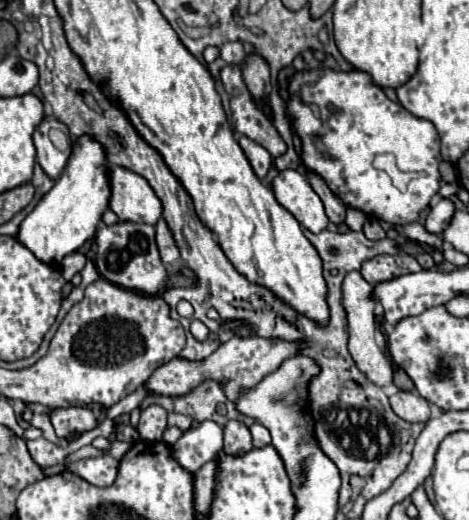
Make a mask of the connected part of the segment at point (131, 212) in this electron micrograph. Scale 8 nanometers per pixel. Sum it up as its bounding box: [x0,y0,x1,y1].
[109,166,163,226]

